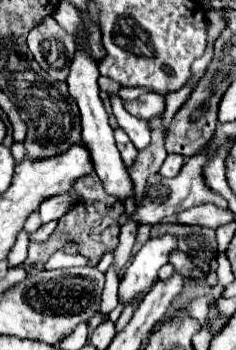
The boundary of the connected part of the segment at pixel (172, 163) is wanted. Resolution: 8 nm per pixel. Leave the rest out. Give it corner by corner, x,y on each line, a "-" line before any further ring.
168,154
162,168
160,168
160,174
166,178
174,178
180,172
182,164
184,164
184,158
180,154

